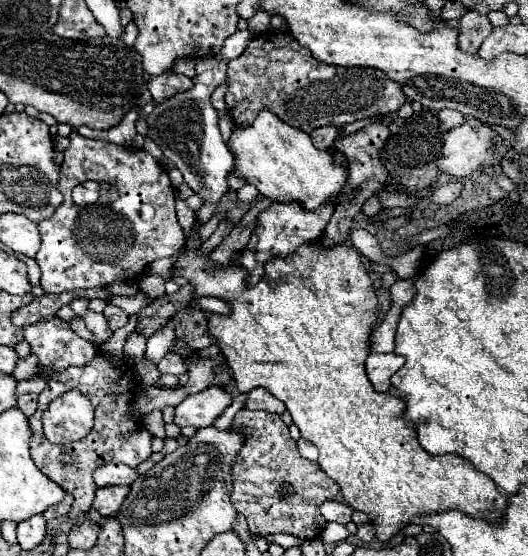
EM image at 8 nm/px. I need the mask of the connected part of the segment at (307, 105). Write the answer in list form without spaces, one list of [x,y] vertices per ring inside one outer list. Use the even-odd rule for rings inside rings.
[[[276,30],[254,36],[248,48],[244,50],[244,54],[240,58],[230,60],[228,80],[230,80],[230,86],[228,86],[224,100],[230,108],[234,122],[250,124],[250,122],[244,122],[244,114],[254,116],[256,112],[260,112],[260,108],[268,106],[286,124],[298,130],[304,130],[304,132],[312,132],[314,128],[320,128],[320,126],[342,128],[356,120],[394,114],[398,106],[404,104],[406,100],[406,96],[402,96],[400,84],[386,78],[384,72],[376,68],[344,68],[344,66],[324,64],[316,60],[308,48],[302,48],[290,32],[276,32]]]

